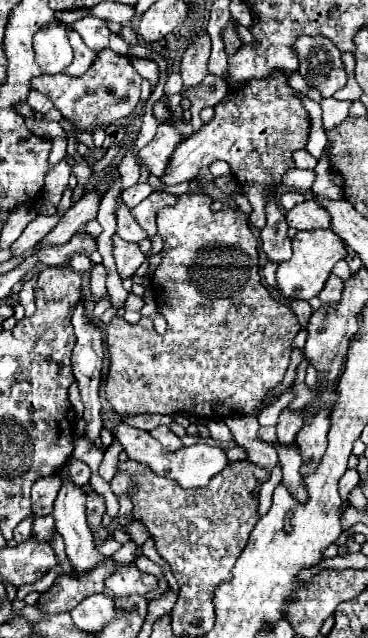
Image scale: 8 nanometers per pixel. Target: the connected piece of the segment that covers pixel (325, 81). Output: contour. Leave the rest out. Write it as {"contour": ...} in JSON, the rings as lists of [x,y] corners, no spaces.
{"contour":[[[299,36],[293,52],[299,56],[299,74],[311,88],[317,88],[323,98],[331,98],[345,86],[347,74],[341,52],[325,36]]]}

